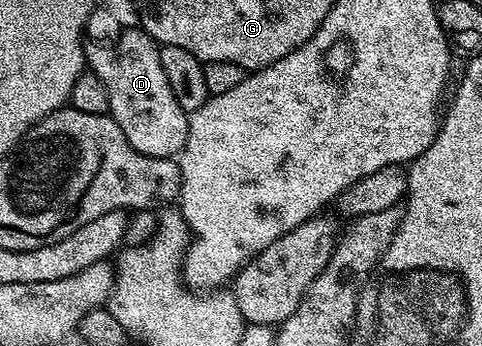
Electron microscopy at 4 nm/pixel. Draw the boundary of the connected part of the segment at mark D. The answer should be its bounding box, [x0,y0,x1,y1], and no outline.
[86,29,190,159]

